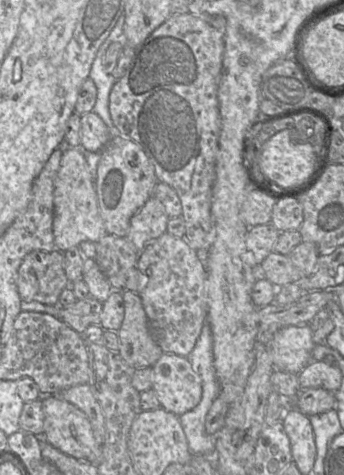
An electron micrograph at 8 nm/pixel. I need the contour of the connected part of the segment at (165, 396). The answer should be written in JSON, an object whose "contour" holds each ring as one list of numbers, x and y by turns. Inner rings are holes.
{"contour":[[164,353,153,366,153,390,164,410,180,417,199,405,203,386,187,357]]}

